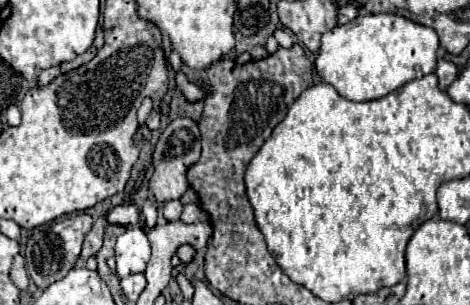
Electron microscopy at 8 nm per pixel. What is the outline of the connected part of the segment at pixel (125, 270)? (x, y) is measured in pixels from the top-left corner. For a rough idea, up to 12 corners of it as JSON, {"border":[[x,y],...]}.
{"border":[[138,227],[116,241],[120,279],[146,269],[150,241]]}

